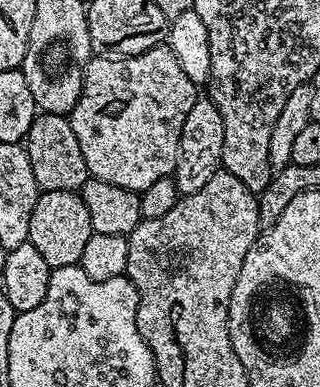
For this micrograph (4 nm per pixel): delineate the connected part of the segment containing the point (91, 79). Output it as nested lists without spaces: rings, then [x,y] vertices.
[[[166,46],[135,56],[91,58],[82,75],[80,98],[68,114],[91,177],[140,194],[152,182],[170,176],[178,161],[184,118],[196,99],[194,92],[196,86]]]

